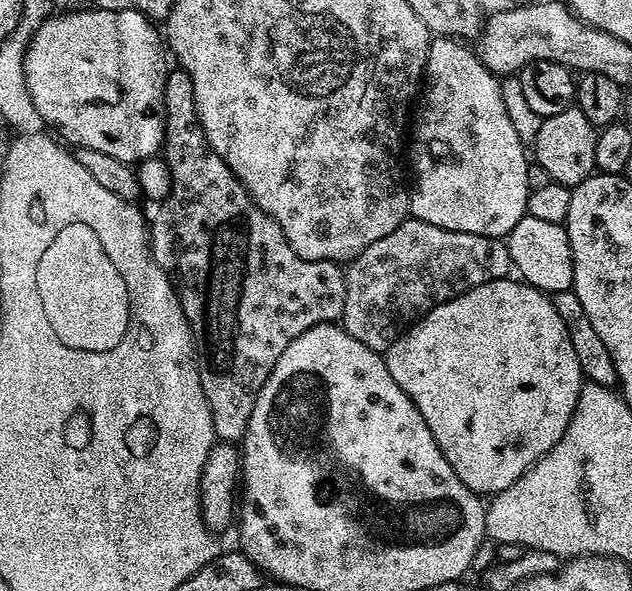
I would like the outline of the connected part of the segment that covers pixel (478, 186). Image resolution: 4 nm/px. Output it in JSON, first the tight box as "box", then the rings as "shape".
{"box":[409,38,531,238],"shape":[[[437,38],[430,43],[427,62],[425,63],[423,91],[420,93],[419,103],[416,105],[415,115],[411,120],[411,132],[412,128],[413,176],[417,181],[411,184],[409,216],[415,220],[431,222],[431,226],[443,226],[447,230],[455,230],[456,232],[479,234],[480,236],[488,236],[490,238],[508,237],[509,232],[515,230],[517,223],[527,214],[527,198],[530,194],[527,186],[527,170],[531,160],[527,155],[527,145],[519,138],[519,134],[515,134],[515,125],[511,123],[511,117],[507,114],[507,106],[503,106],[501,80],[484,64],[480,56],[477,55],[476,51],[468,43],[462,42],[457,38]]]}

